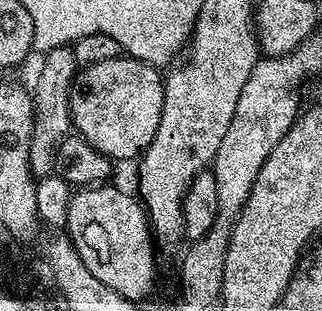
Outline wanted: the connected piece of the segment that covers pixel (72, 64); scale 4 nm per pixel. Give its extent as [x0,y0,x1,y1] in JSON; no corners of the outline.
[29,47,79,177]

